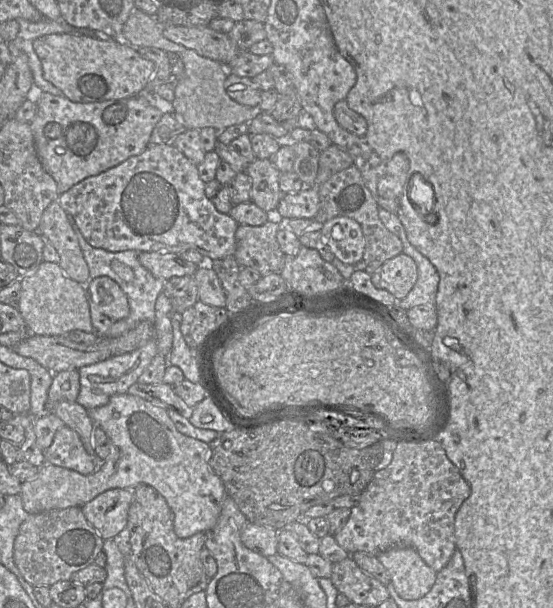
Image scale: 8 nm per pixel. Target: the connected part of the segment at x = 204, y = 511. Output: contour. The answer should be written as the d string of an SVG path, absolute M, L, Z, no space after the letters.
M128 393L113 395L106 405L88 412L111 442L109 457L89 475L44 463L35 477L21 484L23 508L29 515L74 506L81 508L106 490L133 490L145 484L165 498L174 515L177 537L189 538L216 525L227 495L221 479L209 466L209 444L180 433L165 408Z

